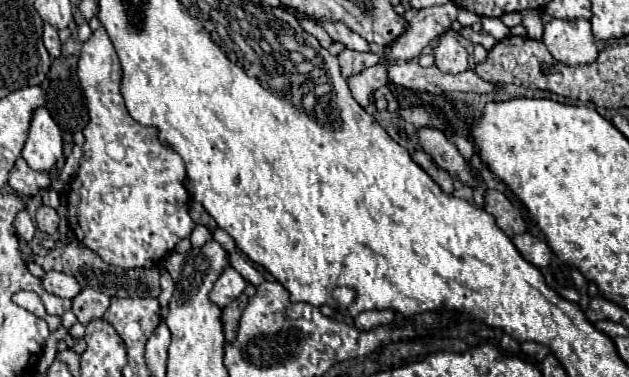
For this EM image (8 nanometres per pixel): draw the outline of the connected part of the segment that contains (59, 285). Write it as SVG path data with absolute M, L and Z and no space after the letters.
M55 270L45 272L45 276L41 278L41 286L51 294L61 296L61 298L69 298L69 300L81 292L81 286L77 284L75 278L61 274L61 272L55 272Z

